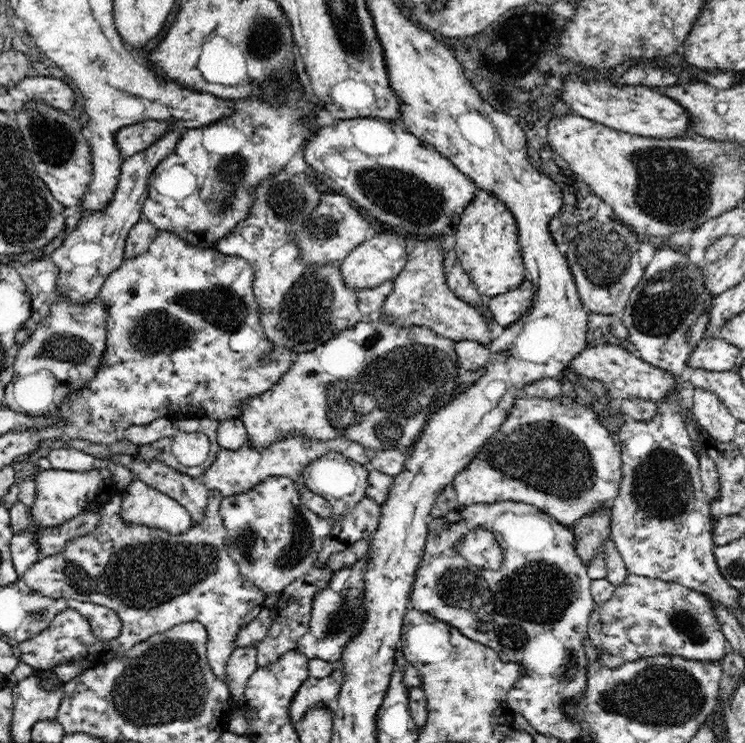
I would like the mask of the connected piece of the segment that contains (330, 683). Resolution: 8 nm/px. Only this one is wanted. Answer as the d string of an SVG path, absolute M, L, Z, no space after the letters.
M336 664L335 668L331 670L330 676L321 679L310 677L305 680L290 706L294 725L298 720L302 720L302 716L314 704L325 704L326 708L335 712L338 690L342 686L341 668L342 665Z

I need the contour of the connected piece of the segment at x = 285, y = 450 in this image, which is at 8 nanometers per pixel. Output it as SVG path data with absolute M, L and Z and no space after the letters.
M280 433L269 445L263 447L254 447L252 443L246 442L236 449L220 449L213 464L204 472L201 480L209 490L220 492L222 497L238 495L250 492L266 477L298 477L303 472L303 466L310 464L310 460L318 460L319 456L330 452L343 454L346 458L369 467L369 451L357 441L341 437L334 438L334 440L321 440L318 437L306 437L300 433L288 433L287 435Z

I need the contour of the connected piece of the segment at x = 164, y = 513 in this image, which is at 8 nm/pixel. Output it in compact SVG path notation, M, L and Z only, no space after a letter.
M135 480L122 494L125 522L152 525L172 534L186 533L193 525L189 510L144 482Z

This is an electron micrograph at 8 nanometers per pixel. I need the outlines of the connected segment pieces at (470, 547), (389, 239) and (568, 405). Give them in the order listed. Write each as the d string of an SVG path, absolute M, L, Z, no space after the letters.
M484 527L470 530L457 542L455 551L476 568L498 569L502 564L502 548Z
M391 229L385 232L371 234L362 244L350 251L346 258L340 262L339 269L342 273L343 283L348 288L362 290L375 288L387 281L394 281L408 260L406 243L402 236Z
M519 395L515 398L514 404L507 410L506 417L503 418L502 424L490 436L479 449L478 456L474 456L474 460L466 468L462 469L456 477L454 477L453 486L457 495L457 502L460 506L479 504L495 504L502 500L520 501L525 504L532 504L535 508L540 508L542 512L548 512L556 521L565 526L573 525L576 522L584 521L589 516L598 515L617 498L622 482L622 461L621 450L616 446L610 432L606 426L598 419L597 412L592 411L586 405L580 405L574 401L573 395L569 397L528 397L527 395Z

